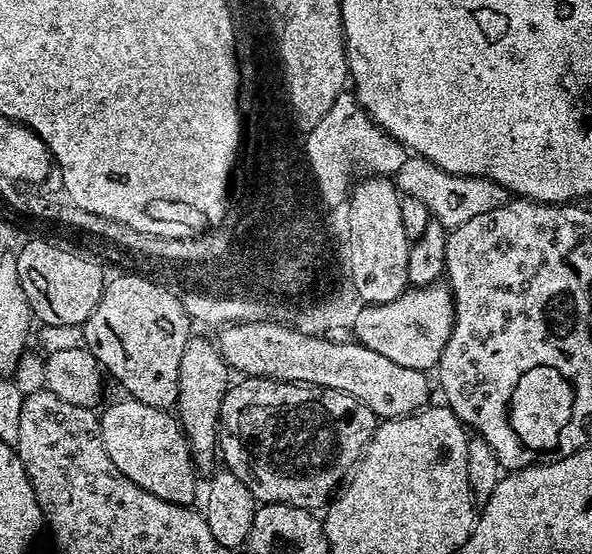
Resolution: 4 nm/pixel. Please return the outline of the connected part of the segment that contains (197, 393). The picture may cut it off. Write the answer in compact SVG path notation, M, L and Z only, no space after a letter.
M189 336L186 351L182 351L180 386L174 409L178 414L180 428L188 438L188 449L192 453L193 462L200 471L210 468L218 461L220 408L230 384L228 373L230 374L230 366L224 362L215 340L207 341L204 337Z

